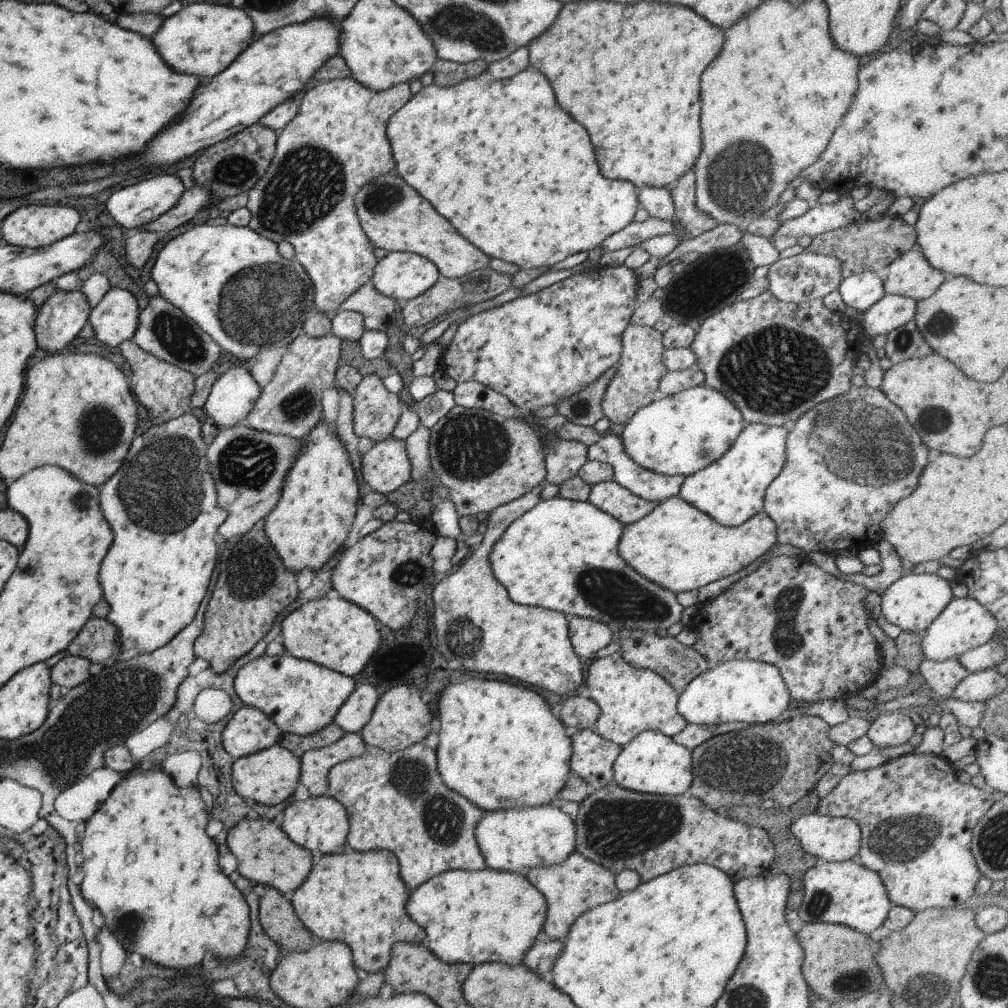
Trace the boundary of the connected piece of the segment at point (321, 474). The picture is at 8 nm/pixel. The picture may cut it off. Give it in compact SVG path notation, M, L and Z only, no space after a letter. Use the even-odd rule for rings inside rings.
M324 420L319 421L313 430L302 439L304 444L300 454L294 459L292 467L285 475L282 492L273 510L263 519L264 531L272 547L279 555L283 566L293 574L310 568L312 572L327 564L335 552L343 550L343 542L351 530L355 510L359 504L357 484L353 468L342 442L328 430Z

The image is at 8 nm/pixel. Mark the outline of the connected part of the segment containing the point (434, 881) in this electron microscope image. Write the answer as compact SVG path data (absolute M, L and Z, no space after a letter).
M485 868L479 871L451 870L439 873L409 891L405 912L418 924L426 936L425 946L444 963L501 962L519 964L523 954L533 946L535 936L543 928L546 902L543 895L531 886L525 876Z

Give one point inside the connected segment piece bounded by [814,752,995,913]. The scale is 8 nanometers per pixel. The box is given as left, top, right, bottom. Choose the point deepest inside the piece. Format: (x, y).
(915, 817)

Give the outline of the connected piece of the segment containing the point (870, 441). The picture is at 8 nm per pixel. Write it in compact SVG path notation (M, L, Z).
M867 385L862 387L851 386L842 395L823 401L810 408L807 412L802 413L795 421L794 428L787 433L784 449L786 452L784 465L779 474L765 489L762 510L775 523L777 542L779 544L789 544L793 548L799 548L799 550L802 550L803 555L809 552L831 552L834 554L843 551L858 552L863 548L875 546L879 538L881 538L881 521L887 516L887 512L891 510L891 506L897 500L909 496L909 492L915 490L917 478L921 474L921 468L925 468L925 464L927 464L927 448L919 440L917 432L909 426L909 422L905 420L905 416L903 416L900 408L895 408L895 404L889 402L888 398L881 392L881 389L874 389Z

